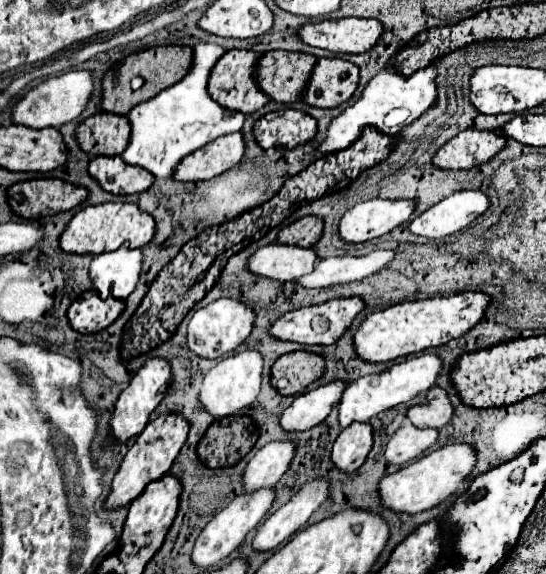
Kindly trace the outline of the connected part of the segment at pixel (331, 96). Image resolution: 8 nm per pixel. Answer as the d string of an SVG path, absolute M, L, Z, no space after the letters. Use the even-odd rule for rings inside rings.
M319 58L313 66L303 102L317 108L335 108L347 102L359 82L359 70L341 58Z

